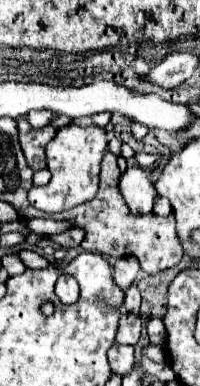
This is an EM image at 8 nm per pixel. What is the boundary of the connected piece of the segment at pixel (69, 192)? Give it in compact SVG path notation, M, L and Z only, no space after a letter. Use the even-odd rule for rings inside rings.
M76 123L58 129L56 137L46 145L48 155L48 169L52 173L52 179L44 187L32 187L28 191L28 201L46 213L56 211L68 211L74 205L90 201L98 191L98 175L100 175L100 161L104 157L104 151L108 147L106 131L102 127L90 125L80 127Z

